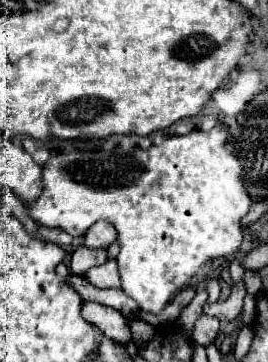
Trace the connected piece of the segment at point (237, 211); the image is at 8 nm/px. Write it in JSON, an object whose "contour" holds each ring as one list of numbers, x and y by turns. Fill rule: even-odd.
{"contour":[[221,126,211,128,209,132,203,130,193,130,185,136,169,136,163,144,159,146,151,146,147,150,135,146,131,150,123,150,123,148,113,148,113,150,95,150,95,152,59,152,59,154,51,154,49,160,43,164,43,192,39,198,35,198,35,202,25,202,25,208,29,212,29,216,39,224,39,226,47,226,47,228,61,228,71,236,85,236,87,228,91,224,95,224,97,220,107,220,115,226,117,230,117,242,119,242,119,276,121,276,121,288,127,296,131,296,143,310,151,312,151,314,159,314,171,300,173,296,197,274,197,270,209,260,209,258,219,258,219,256,231,256,239,250,241,242,243,242,243,230,241,230,241,218,247,214,247,210,251,208,251,200,247,190,243,188,241,182,241,164,239,160,225,148,227,142,227,132]]}

